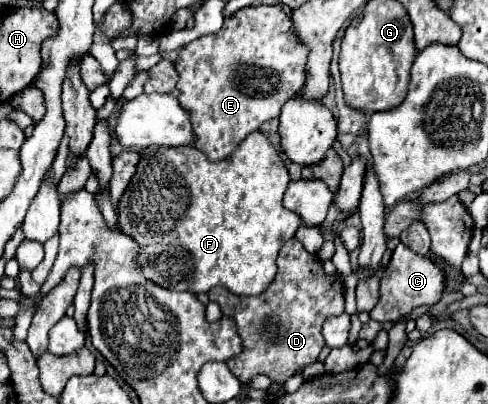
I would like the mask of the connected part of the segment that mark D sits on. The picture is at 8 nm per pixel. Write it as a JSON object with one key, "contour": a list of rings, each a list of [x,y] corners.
{"contour":[[[292,237],[282,245],[276,265],[276,277],[256,297],[240,297],[224,287],[212,287],[212,291],[208,291],[210,301],[220,305],[222,315],[234,319],[236,333],[242,339],[242,353],[226,361],[242,385],[260,373],[280,385],[290,375],[314,363],[324,347],[320,333],[324,319],[344,311],[342,279],[338,275],[326,275],[320,259],[308,253],[298,239]]]}

